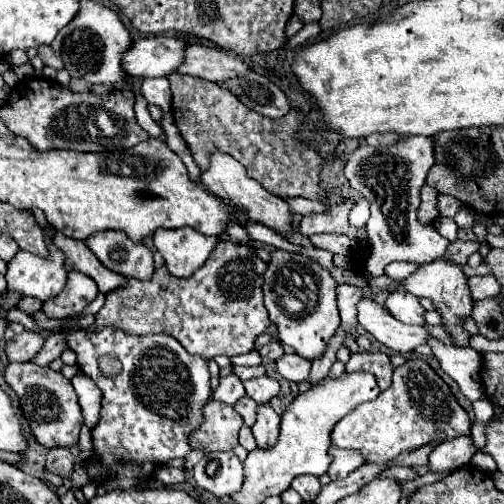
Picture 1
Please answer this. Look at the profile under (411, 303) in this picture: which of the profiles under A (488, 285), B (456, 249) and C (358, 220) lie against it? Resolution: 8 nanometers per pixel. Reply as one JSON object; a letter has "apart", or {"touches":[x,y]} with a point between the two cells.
{"A":"apart","B":"apart","C":"apart"}

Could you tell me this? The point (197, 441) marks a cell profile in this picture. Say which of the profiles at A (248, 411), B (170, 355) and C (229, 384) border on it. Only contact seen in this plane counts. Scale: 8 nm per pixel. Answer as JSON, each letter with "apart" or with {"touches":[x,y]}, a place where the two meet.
{"A":{"touches":[239,414]},"B":{"touches":[197,425]},"C":{"touches":[221,401]}}

